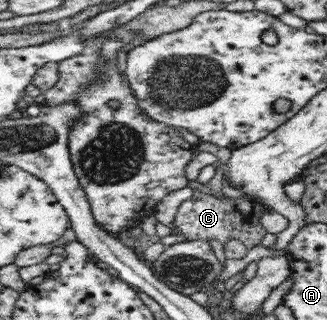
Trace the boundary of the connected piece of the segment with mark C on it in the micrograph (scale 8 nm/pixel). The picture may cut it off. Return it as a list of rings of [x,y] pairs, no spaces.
[[[200,192],[180,204],[175,217],[175,227],[185,240],[214,239],[224,245],[229,239],[238,239],[249,249],[258,245],[260,239],[266,235],[259,221],[260,217],[269,211],[260,200],[248,195],[218,198]]]

